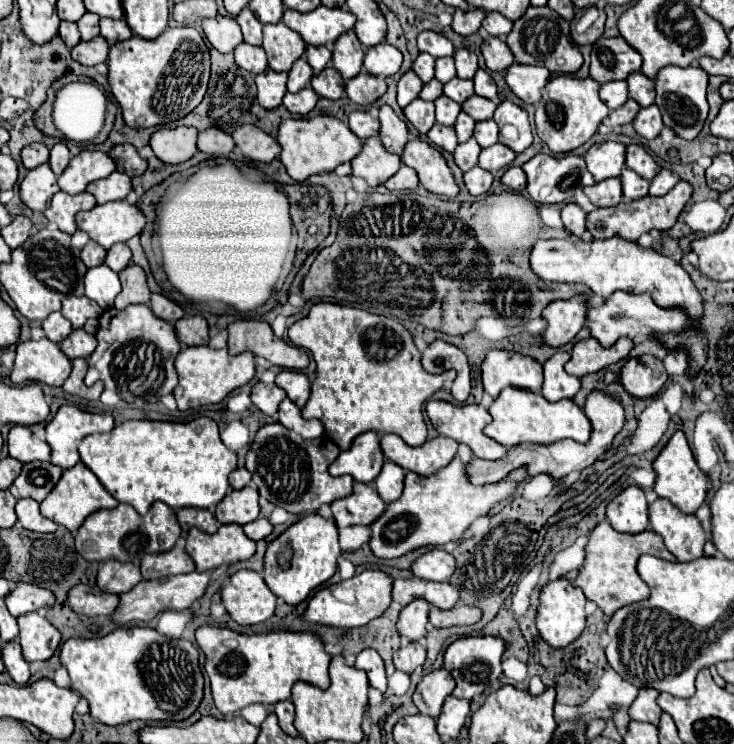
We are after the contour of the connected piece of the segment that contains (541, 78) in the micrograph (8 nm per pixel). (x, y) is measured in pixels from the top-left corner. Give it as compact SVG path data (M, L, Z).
M512 64L506 72L506 84L526 104L536 104L540 100L540 92L548 84L548 80L550 72L544 70L544 66Z

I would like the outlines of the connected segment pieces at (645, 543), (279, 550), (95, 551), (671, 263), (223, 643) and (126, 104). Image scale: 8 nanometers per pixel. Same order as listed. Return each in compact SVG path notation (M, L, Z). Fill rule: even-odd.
M604 520L590 532L584 564L578 572L578 578L572 584L582 588L586 598L592 600L594 604L598 604L598 608L602 608L602 612L606 616L610 616L622 606L628 606L642 598L648 598L648 588L640 580L640 576L636 576L636 562L642 554L652 554L656 558L674 560L658 534L648 532L648 530L640 532L640 534L622 534L622 532L616 532Z
M306 514L300 516L300 520L290 526L284 534L280 534L266 550L264 558L264 570L262 578L266 586L282 598L286 604L300 604L302 600L308 598L308 594L330 580L336 572L336 560L340 556L340 546L338 546L338 530L332 518L322 518L320 514Z
M164 502L152 504L146 516L140 516L130 504L118 504L116 510L98 510L90 514L76 534L76 550L94 562L94 560L120 560L140 564L142 556L152 552L170 550L180 538L180 526L176 522L176 514Z
M622 238L572 242L572 240L540 240L530 254L532 270L546 282L580 282L586 284L594 294L608 298L616 290L630 294L650 294L660 308L682 308L688 314L688 324L680 332L654 334L668 352L684 350L688 356L688 376L696 378L708 360L708 338L700 328L704 316L704 300L690 280L688 272L672 258L642 248L636 242L624 242Z
M202 626L196 630L196 642L206 654L204 668L210 676L214 704L226 718L256 702L276 704L288 700L298 680L322 690L330 686L328 666L332 656L324 650L324 642L314 632L274 630L264 634L238 634L230 628Z
M192 26L166 28L156 40L132 36L110 46L108 84L130 128L150 128L176 122L204 98L210 78L210 54L200 32Z

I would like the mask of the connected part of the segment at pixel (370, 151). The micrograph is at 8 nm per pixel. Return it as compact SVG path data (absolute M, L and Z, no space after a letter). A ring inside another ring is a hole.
M368 138L362 142L360 154L352 160L352 176L364 178L368 186L384 184L400 168L400 156L388 154L380 146L378 138Z

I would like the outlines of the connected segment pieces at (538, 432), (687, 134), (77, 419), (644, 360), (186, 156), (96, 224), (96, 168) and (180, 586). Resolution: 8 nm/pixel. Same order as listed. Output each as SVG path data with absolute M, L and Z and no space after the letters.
M504 388L500 396L490 404L488 408L492 422L484 428L484 434L498 444L510 448L524 442L536 442L536 444L552 444L564 438L586 442L590 438L592 426L572 400L560 400L560 402L548 402L542 394L534 394L520 388Z
M666 66L656 76L656 106L660 106L664 126L672 128L676 136L684 140L694 140L708 118L708 102L706 102L706 86L708 86L708 74L700 70L700 66Z
M72 404L60 406L50 424L46 424L46 442L52 448L52 462L72 468L80 462L78 444L94 432L110 432L114 420L110 414L90 414Z
M638 356L638 358L630 358L622 366L618 380L632 396L650 398L660 392L660 388L668 380L668 374L664 370L662 360L654 356Z
M172 128L172 130L158 130L150 138L150 148L154 150L156 158L164 164L180 164L190 160L196 154L196 128Z
M118 200L94 206L94 210L88 212L80 212L76 222L80 230L108 250L116 242L126 242L132 236L138 236L144 230L146 216L138 206Z
M84 150L72 158L68 170L58 178L58 186L66 194L80 194L94 180L108 178L116 170L116 164L108 154L98 150Z
M214 570L210 572L190 572L190 574L180 574L180 576L172 576L172 578L160 578L160 580L148 580L148 582L140 582L136 588L132 588L130 592L120 596L120 606L114 612L112 620L118 624L126 624L130 620L142 620L142 622L150 622L152 618L156 618L156 614L166 612L166 610L186 610L190 608L192 602L196 602L198 598L202 598L202 594L208 588L210 576Z

